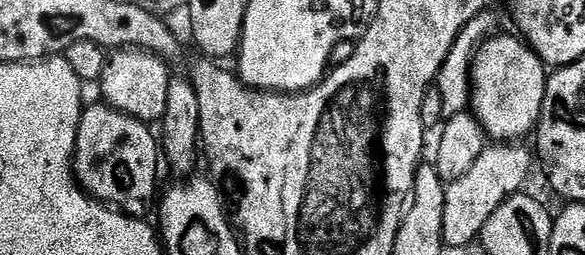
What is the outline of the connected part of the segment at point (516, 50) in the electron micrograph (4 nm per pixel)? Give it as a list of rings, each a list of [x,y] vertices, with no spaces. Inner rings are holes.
[[[502,33],[495,34],[490,37],[483,45],[477,50],[476,55],[473,57],[472,62],[472,95],[470,98],[470,109],[476,121],[483,127],[485,136],[490,138],[496,143],[512,143],[521,140],[522,136],[528,136],[535,130],[539,124],[541,115],[542,103],[545,101],[545,87],[547,85],[548,69],[544,61],[531,49],[531,46],[520,40],[517,36],[502,35]]]

